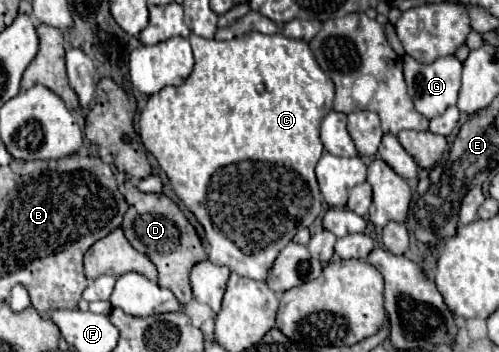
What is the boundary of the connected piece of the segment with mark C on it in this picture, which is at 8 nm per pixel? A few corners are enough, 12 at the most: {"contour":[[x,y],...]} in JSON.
{"contour":[[284,34],[190,36],[144,148],[264,280],[322,212],[334,84]]}

